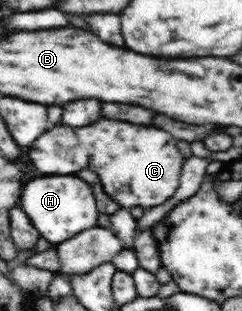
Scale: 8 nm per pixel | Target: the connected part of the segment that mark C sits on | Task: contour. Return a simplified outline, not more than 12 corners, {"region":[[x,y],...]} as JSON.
{"region":[[101,119],[55,127],[39,173],[95,167],[137,211],[175,195],[186,160],[167,131]]}

